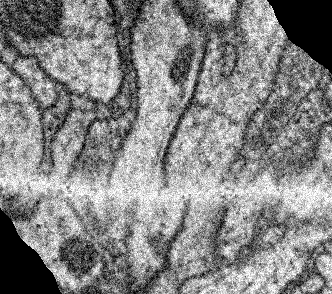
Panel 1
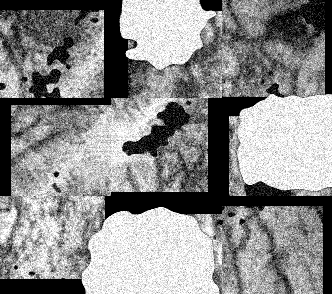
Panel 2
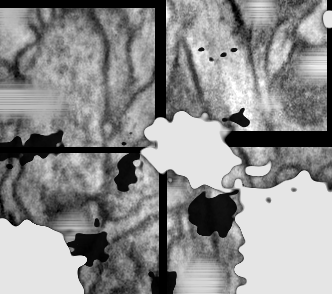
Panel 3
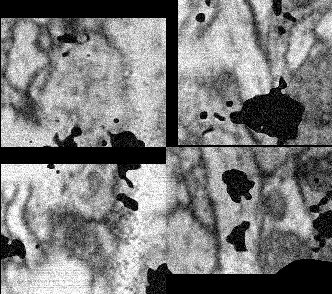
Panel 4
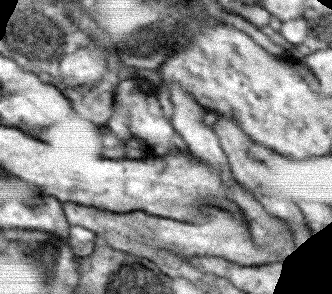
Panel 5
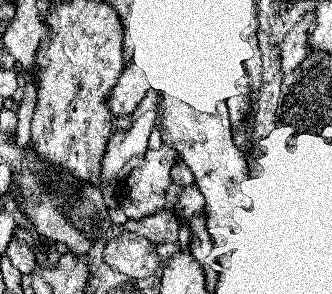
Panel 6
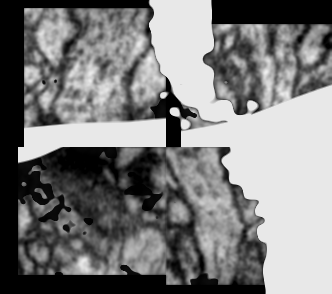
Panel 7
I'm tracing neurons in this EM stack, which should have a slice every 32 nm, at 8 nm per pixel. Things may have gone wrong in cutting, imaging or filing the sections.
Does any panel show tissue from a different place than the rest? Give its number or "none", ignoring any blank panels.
1

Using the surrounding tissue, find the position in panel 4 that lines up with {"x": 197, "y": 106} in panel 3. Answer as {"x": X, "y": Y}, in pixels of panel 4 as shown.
{"x": 214, "y": 106}

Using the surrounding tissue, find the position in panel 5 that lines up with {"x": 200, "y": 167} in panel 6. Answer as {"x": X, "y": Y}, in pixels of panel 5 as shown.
{"x": 133, "y": 168}

